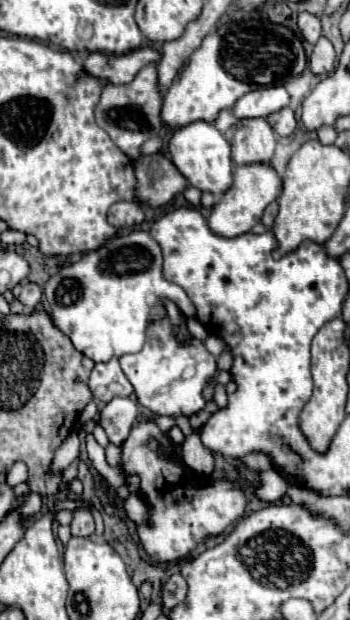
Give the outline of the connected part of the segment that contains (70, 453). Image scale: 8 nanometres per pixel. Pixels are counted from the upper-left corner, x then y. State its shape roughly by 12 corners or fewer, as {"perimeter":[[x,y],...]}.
{"perimeter":[[78,433],[66,437],[56,457],[52,473],[62,473],[78,457]]}

